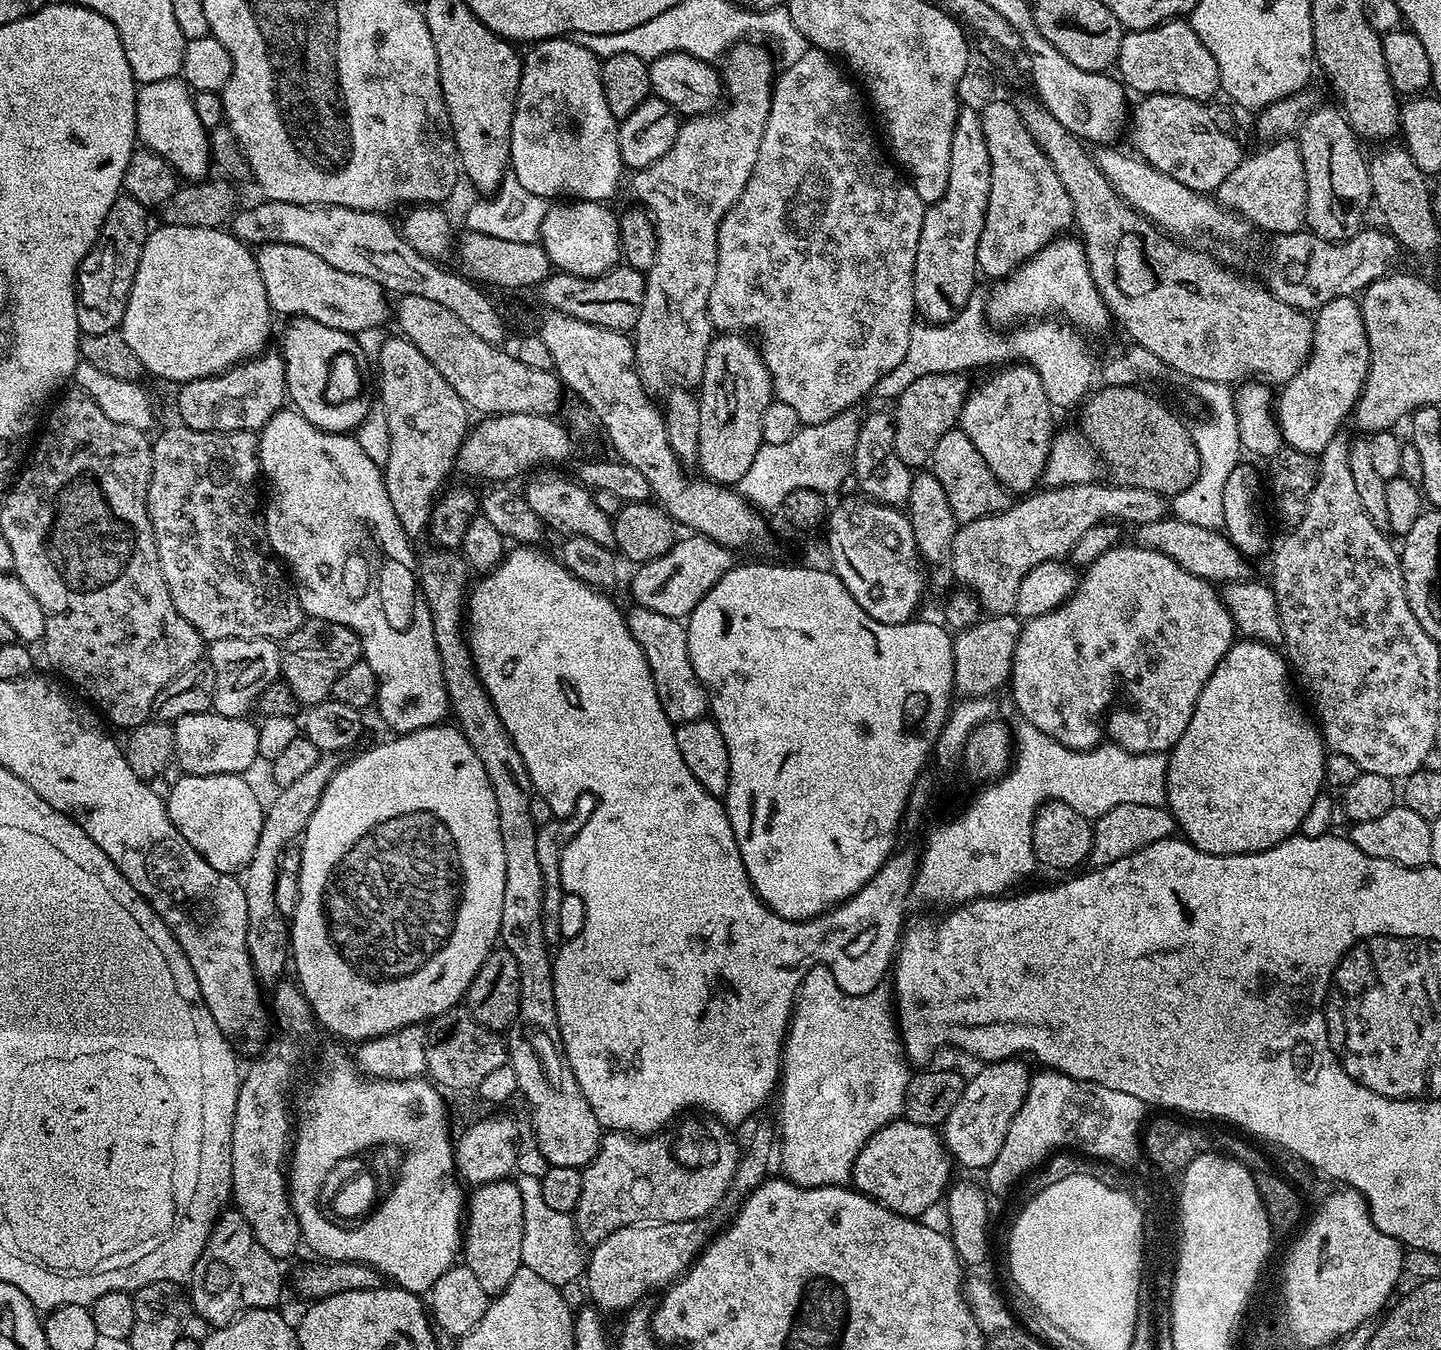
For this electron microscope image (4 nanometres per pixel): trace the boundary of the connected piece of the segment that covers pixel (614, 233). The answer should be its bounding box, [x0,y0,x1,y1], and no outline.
[539,200,621,276]

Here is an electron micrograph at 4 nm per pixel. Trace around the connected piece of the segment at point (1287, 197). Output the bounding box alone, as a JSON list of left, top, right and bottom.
[1214,138,1306,234]

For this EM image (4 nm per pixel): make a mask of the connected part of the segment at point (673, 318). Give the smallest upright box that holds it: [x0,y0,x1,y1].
[631,42,774,394]

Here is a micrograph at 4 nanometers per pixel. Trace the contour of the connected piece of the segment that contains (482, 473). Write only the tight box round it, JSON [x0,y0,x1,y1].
[455,412,573,482]

